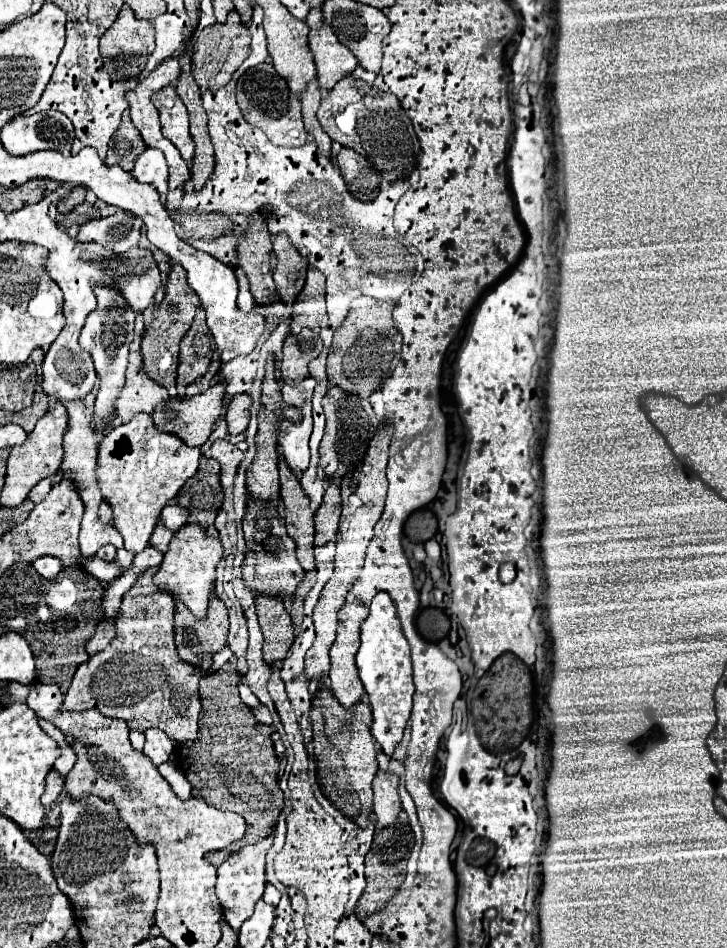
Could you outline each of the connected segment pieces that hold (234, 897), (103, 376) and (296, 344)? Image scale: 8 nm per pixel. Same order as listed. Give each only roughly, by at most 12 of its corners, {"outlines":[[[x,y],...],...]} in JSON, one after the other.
{"outlines":[[[272,836],[218,868],[216,896],[238,930],[262,898]],[[96,288],[80,346],[100,376],[92,428],[104,434],[124,386],[134,312]],[[304,328],[284,342],[284,382],[298,384],[322,352],[316,330]]]}

